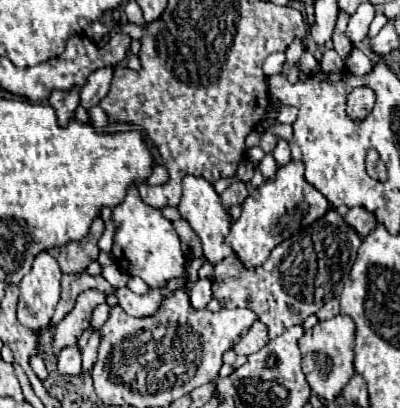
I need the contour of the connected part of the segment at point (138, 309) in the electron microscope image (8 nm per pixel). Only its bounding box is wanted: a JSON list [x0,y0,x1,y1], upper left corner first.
[115,279,193,317]

